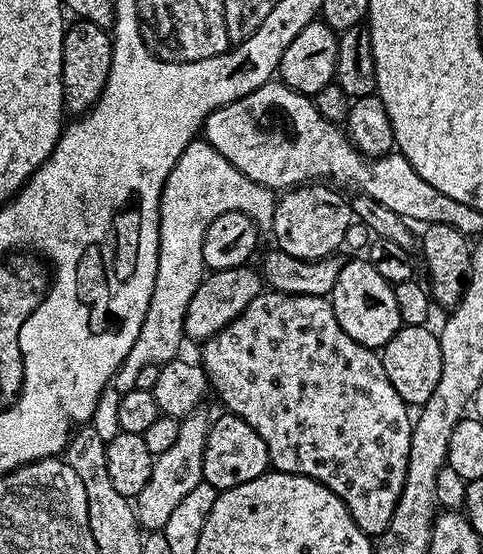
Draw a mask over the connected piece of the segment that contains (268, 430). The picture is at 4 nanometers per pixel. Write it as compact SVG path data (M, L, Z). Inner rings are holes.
M264 291L257 299L253 299L253 303L249 303L249 307L245 307L241 315L237 315L237 319L233 319L219 333L215 333L202 342L201 349L203 349L201 364L207 370L214 392L216 389L220 399L227 404L224 405L226 412L235 413L241 419L245 419L245 423L249 423L249 427L253 427L253 431L257 431L257 435L265 439L265 447L269 451L271 460L270 468L276 473L292 473L321 482L325 487L329 487L329 491L333 491L333 495L341 499L341 503L345 503L349 515L353 515L361 531L369 535L384 533L393 519L399 496L407 482L409 439L413 417L412 414L407 414L410 413L409 407L401 399L401 395L393 391L393 383L389 383L389 375L385 375L382 356L376 350L357 343L357 339L345 335L341 323L337 323L337 315L333 311L330 300L313 295L289 295Z

